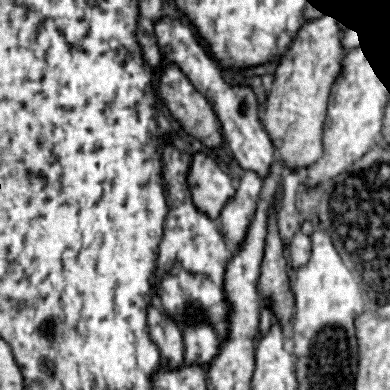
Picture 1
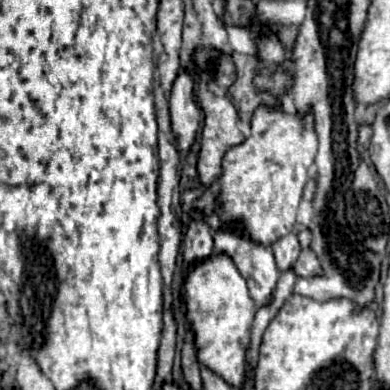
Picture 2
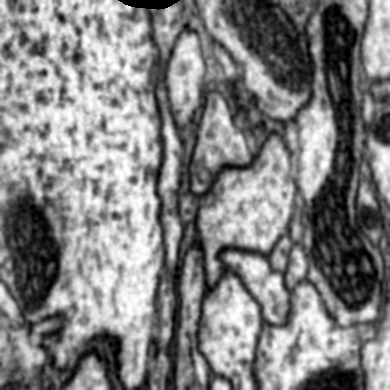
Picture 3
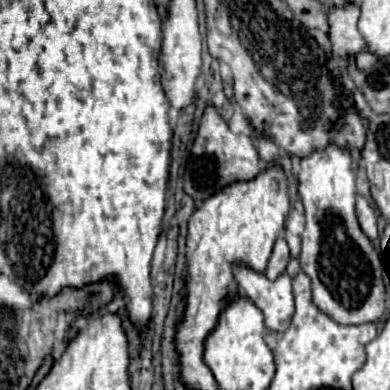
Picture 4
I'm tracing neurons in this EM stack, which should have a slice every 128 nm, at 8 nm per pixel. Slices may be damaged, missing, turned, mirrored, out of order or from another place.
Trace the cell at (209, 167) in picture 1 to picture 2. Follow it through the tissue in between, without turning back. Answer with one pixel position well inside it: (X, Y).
(185, 119)

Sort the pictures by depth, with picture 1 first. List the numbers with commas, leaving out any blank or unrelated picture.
1, 2, 3, 4

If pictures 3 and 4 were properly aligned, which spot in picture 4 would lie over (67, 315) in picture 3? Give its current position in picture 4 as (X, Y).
(67, 315)

